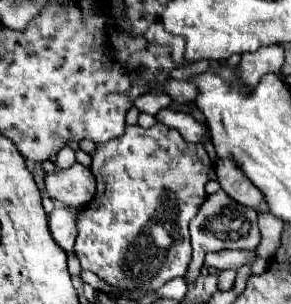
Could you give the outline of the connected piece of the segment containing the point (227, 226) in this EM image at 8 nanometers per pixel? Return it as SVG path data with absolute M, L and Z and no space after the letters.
M218 190L216 194L208 196L202 204L196 218L190 222L190 236L192 236L192 262L188 266L188 280L198 278L198 272L204 262L206 252L218 252L218 250L254 250L260 242L258 232L258 212L254 208L248 208L244 204L238 204L230 196L226 196L224 190Z

